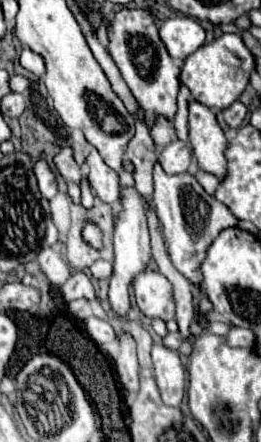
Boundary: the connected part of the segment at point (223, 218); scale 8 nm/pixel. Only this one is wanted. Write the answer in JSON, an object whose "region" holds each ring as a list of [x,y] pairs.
{"region":[[[156,163],[154,167],[154,197],[152,203],[156,207],[166,249],[170,255],[172,265],[188,279],[188,283],[200,291],[200,303],[198,303],[198,317],[196,323],[200,327],[208,327],[208,313],[212,311],[212,303],[202,291],[202,271],[200,265],[206,259],[206,251],[212,245],[212,241],[218,237],[220,231],[228,227],[236,227],[238,219],[222,205],[216,197],[210,197],[202,185],[196,181],[194,175],[166,175],[162,167]]]}

